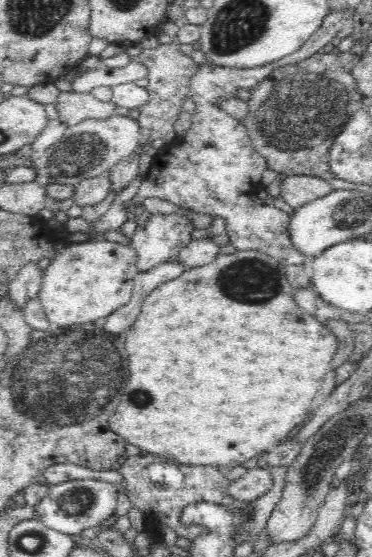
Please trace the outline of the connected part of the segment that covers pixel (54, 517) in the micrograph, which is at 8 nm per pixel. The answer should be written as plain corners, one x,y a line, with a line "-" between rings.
77,479
50,485
49,494
33,508
36,518
41,519
45,526
70,535
80,534
85,528
97,529
103,520
114,514
117,496
119,491
113,483
96,479

